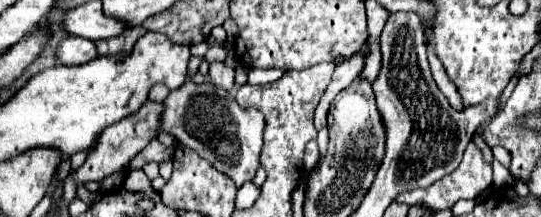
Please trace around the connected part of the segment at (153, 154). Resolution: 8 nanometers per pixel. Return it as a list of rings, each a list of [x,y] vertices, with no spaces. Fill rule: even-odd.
[[[156,137],[130,161],[130,169],[142,169],[146,163],[150,163],[150,161],[156,161],[156,163],[160,163],[160,161],[168,161],[168,159],[172,159],[172,149],[168,149],[168,147],[164,147]]]

